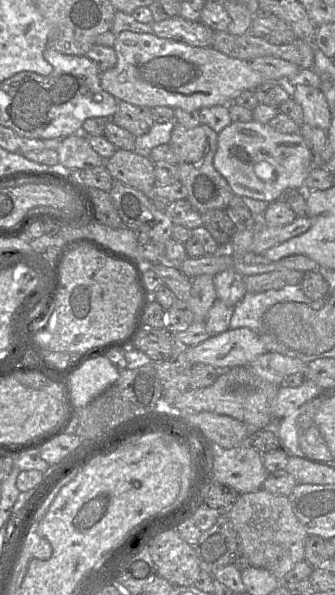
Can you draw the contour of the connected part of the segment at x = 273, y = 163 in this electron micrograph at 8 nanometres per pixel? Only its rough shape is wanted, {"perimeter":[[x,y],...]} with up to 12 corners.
{"perimeter":[[232,122],[215,169],[234,195],[274,202],[304,191],[301,133]]}

